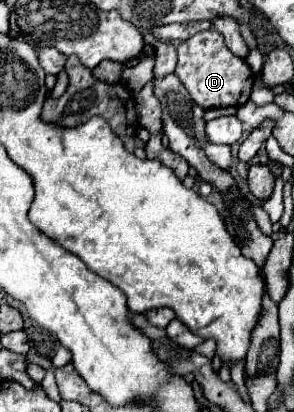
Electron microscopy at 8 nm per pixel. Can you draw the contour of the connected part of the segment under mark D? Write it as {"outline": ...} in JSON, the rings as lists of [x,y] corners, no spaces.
{"outline":[[[215,29],[209,31],[201,31],[197,35],[193,35],[191,39],[179,43],[177,47],[177,69],[175,75],[181,79],[181,83],[187,87],[187,91],[191,93],[191,99],[203,107],[203,109],[211,109],[211,107],[241,107],[243,103],[249,101],[251,95],[251,87],[253,87],[253,71],[247,65],[245,59],[233,55],[225,43],[223,43],[223,35],[217,33]]]}

